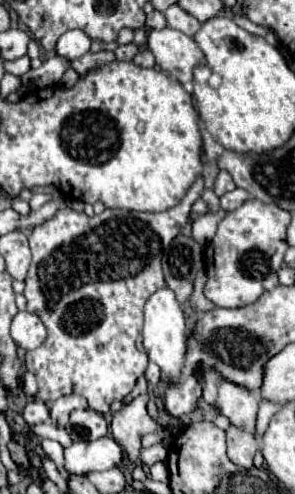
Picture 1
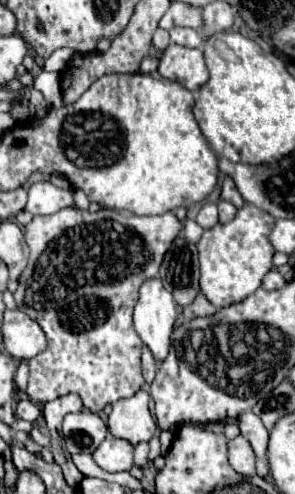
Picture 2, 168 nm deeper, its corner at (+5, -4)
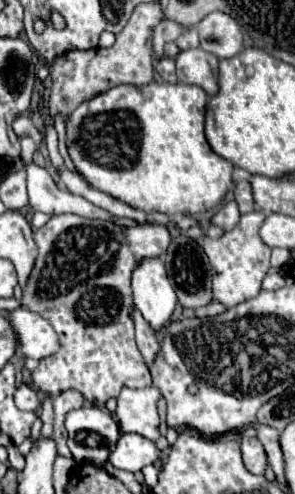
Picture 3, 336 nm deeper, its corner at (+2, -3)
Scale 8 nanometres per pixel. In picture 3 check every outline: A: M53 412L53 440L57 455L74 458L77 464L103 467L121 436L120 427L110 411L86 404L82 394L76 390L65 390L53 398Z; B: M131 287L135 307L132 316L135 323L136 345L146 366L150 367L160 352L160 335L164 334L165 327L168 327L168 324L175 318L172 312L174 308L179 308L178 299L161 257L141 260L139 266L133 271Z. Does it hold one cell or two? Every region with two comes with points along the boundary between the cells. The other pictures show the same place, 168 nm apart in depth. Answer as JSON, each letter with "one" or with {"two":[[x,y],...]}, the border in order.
{"A":{"two":[[86,404],[72,409],[64,419],[66,445],[73,457]]},"B":{"two":[[135,309],[138,310],[150,328],[159,336]]}}

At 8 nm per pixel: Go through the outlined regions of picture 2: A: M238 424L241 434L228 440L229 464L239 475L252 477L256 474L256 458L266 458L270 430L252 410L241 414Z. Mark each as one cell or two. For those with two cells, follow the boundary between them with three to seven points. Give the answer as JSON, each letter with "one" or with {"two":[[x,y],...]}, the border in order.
{"A":{"two":[[239,434],[248,442],[256,457]]}}

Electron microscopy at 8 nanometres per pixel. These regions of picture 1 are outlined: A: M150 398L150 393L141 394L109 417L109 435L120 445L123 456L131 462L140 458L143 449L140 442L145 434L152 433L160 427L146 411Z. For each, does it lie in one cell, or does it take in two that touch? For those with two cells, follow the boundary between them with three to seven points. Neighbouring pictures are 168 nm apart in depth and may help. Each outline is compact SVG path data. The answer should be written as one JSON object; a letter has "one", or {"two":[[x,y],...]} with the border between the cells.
{"A":"one"}

